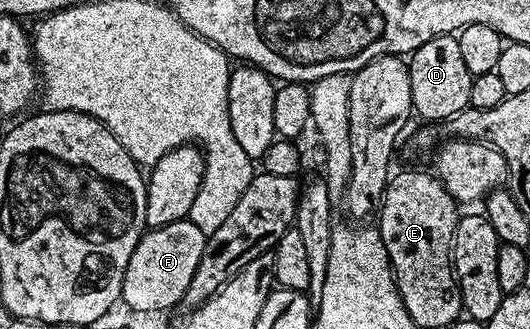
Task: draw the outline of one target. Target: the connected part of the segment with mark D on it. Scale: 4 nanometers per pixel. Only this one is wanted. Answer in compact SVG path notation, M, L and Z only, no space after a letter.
M455 35L433 37L433 41L425 41L421 49L413 52L409 59L411 68L411 106L414 114L423 119L443 119L450 121L454 115L461 113L469 106L469 89L472 76L469 69L465 69L465 60L461 58L461 45Z

